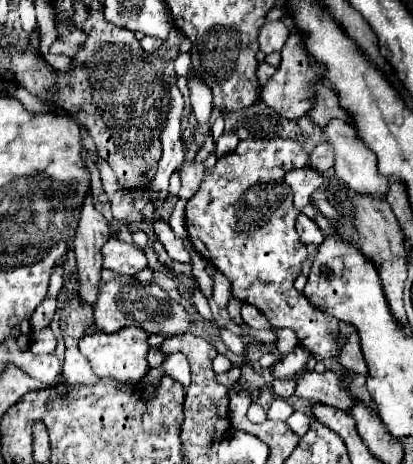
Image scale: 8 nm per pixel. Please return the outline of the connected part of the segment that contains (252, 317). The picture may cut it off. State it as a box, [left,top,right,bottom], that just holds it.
[243,305,271,329]

